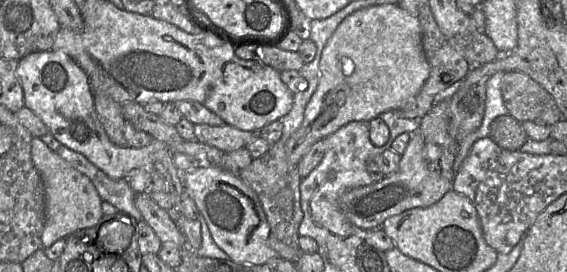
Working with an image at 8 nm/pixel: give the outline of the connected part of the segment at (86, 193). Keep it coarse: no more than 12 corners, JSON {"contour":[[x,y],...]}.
{"contour":[[31,141],[45,190],[42,248],[104,216],[91,180]]}

